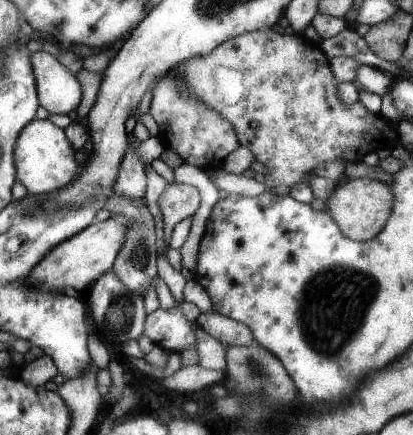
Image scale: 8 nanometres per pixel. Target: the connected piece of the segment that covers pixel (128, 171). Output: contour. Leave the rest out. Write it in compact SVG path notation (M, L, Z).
M129 135L129 150L121 165L114 193L144 197L144 193L148 189L146 167L150 167L150 163L154 159L160 158L160 155L168 147L168 143L164 141L162 136L149 136L147 140L140 142Z

